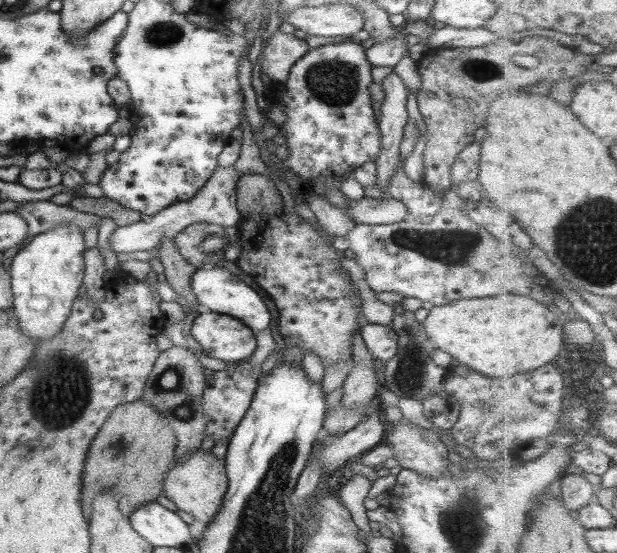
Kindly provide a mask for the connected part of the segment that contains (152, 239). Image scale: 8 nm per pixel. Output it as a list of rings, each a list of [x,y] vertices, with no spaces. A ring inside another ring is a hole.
[[[233,166],[216,168],[207,182],[195,194],[183,202],[173,203],[163,210],[124,226],[117,227],[109,238],[110,249],[115,253],[150,251],[163,240],[173,239],[183,227],[193,223],[209,223],[222,227],[236,227],[241,214],[236,207],[237,174]]]

